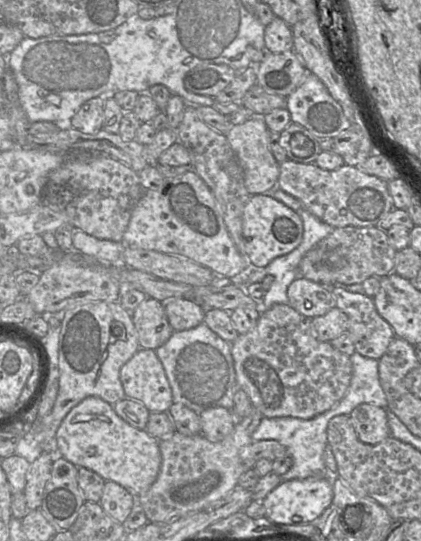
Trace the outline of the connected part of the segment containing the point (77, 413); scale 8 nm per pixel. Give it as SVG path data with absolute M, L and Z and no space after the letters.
M96 396L83 399L69 411L56 432L56 445L57 453L76 467L92 470L105 481L118 483L136 499L149 490L160 471L162 458L159 440L146 430L140 430L128 424L115 413L113 405Z

